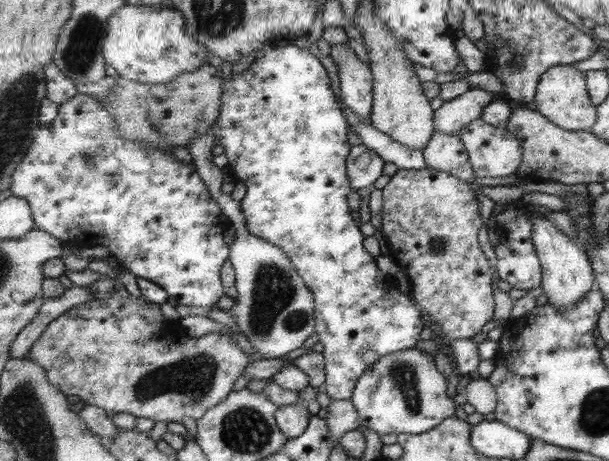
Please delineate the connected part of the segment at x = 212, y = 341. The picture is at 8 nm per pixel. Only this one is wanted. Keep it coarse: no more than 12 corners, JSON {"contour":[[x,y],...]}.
{"contour":[[131,296],[72,307],[25,358],[110,414],[197,421],[251,362]]}

